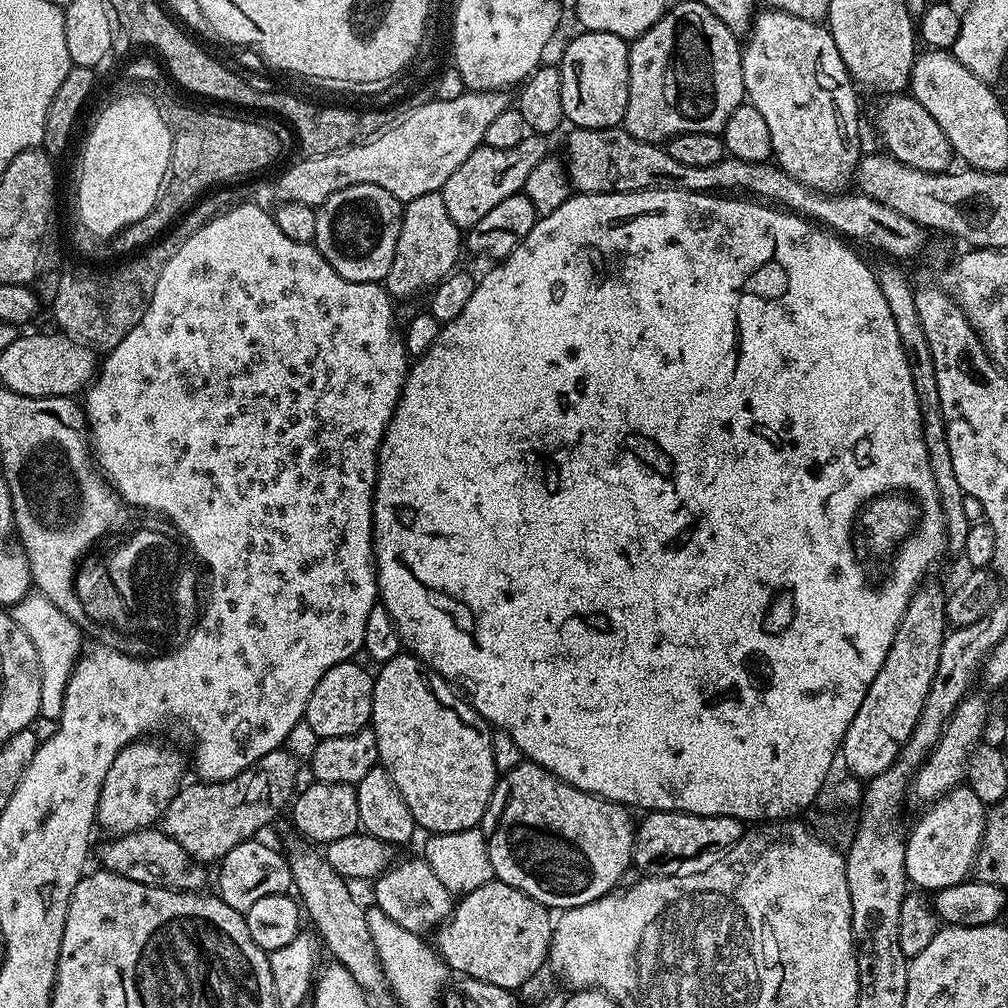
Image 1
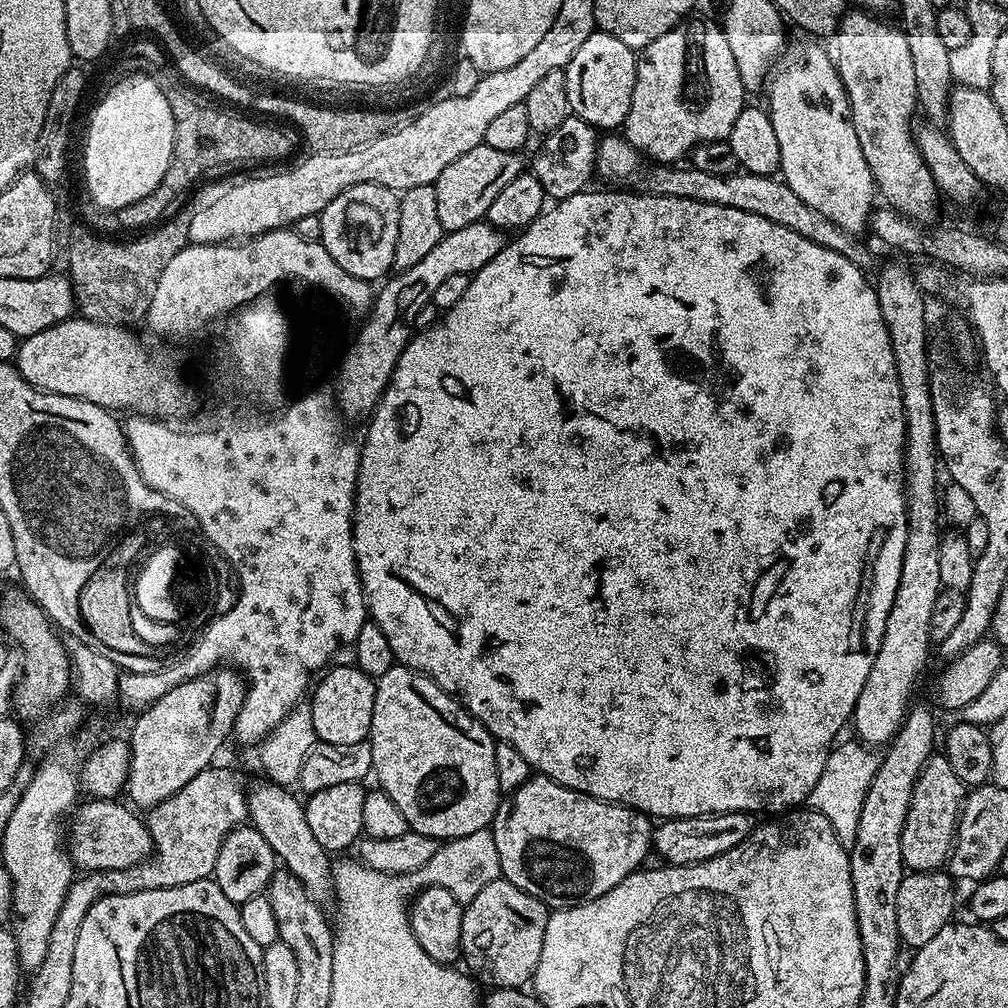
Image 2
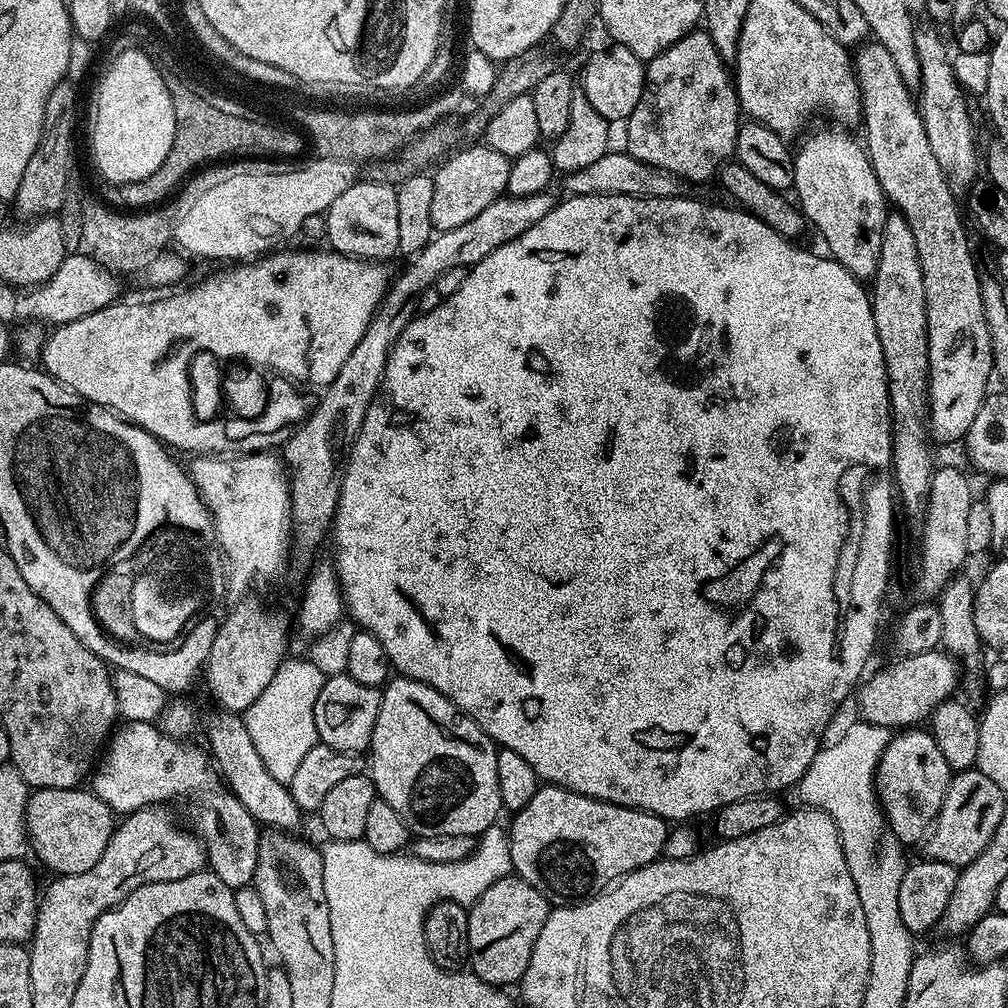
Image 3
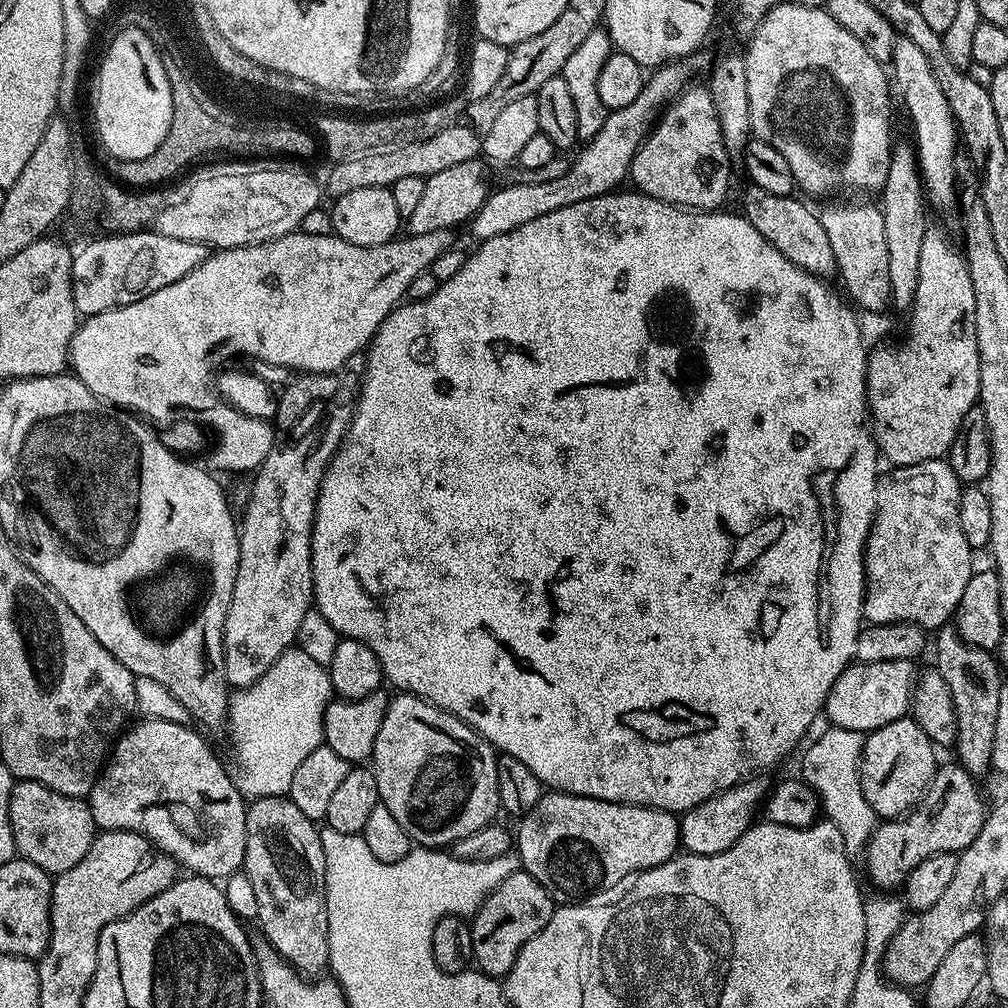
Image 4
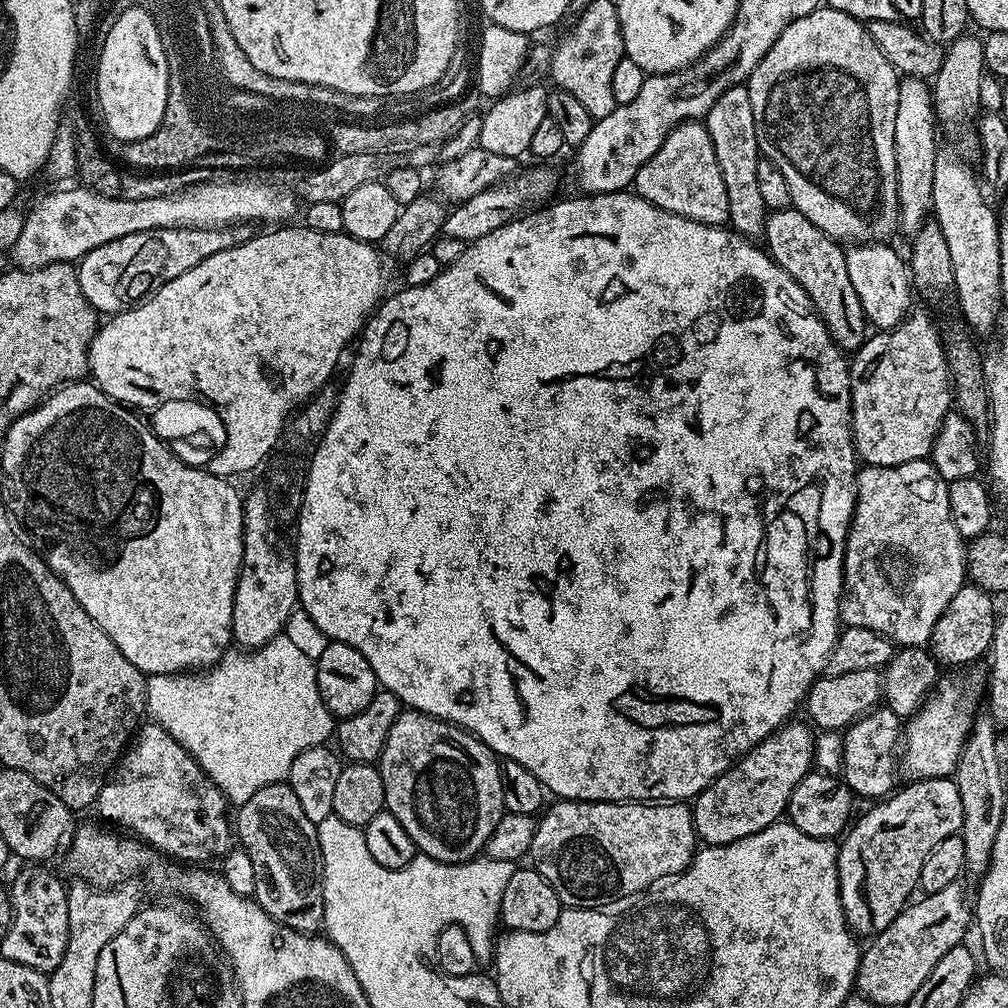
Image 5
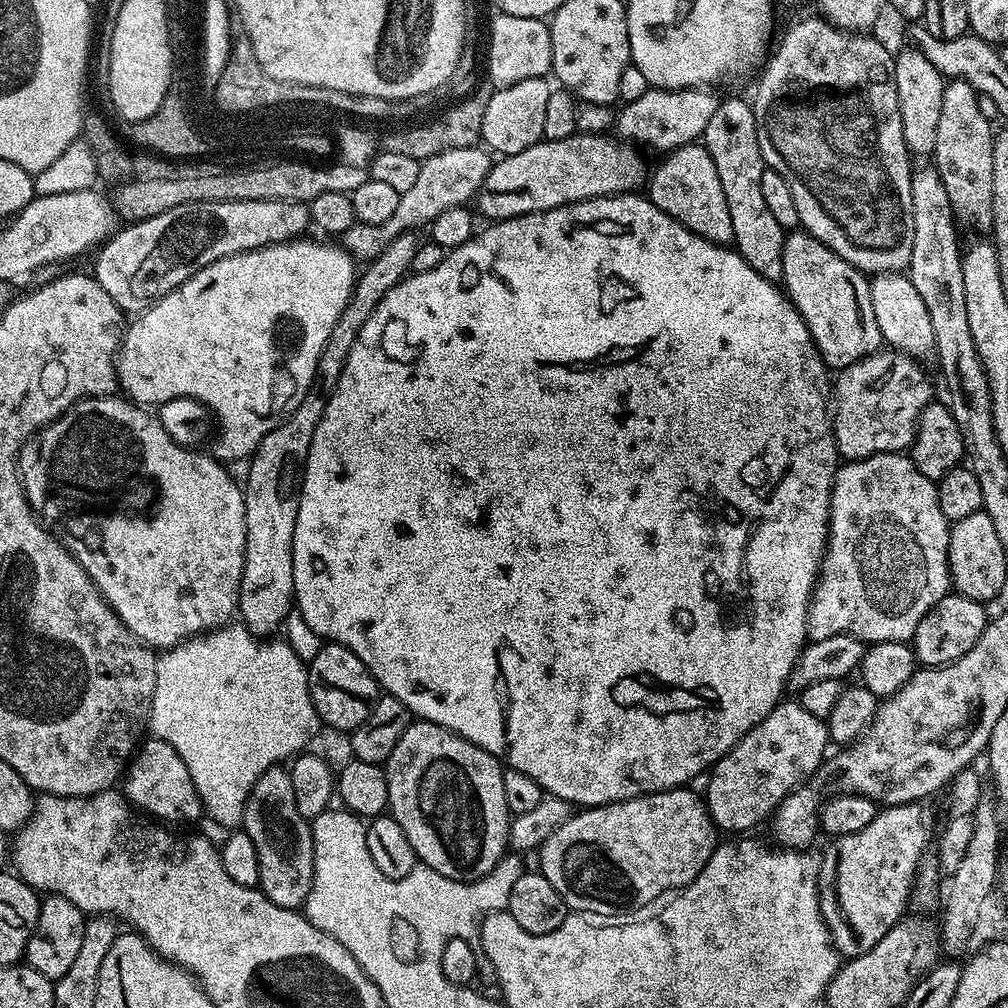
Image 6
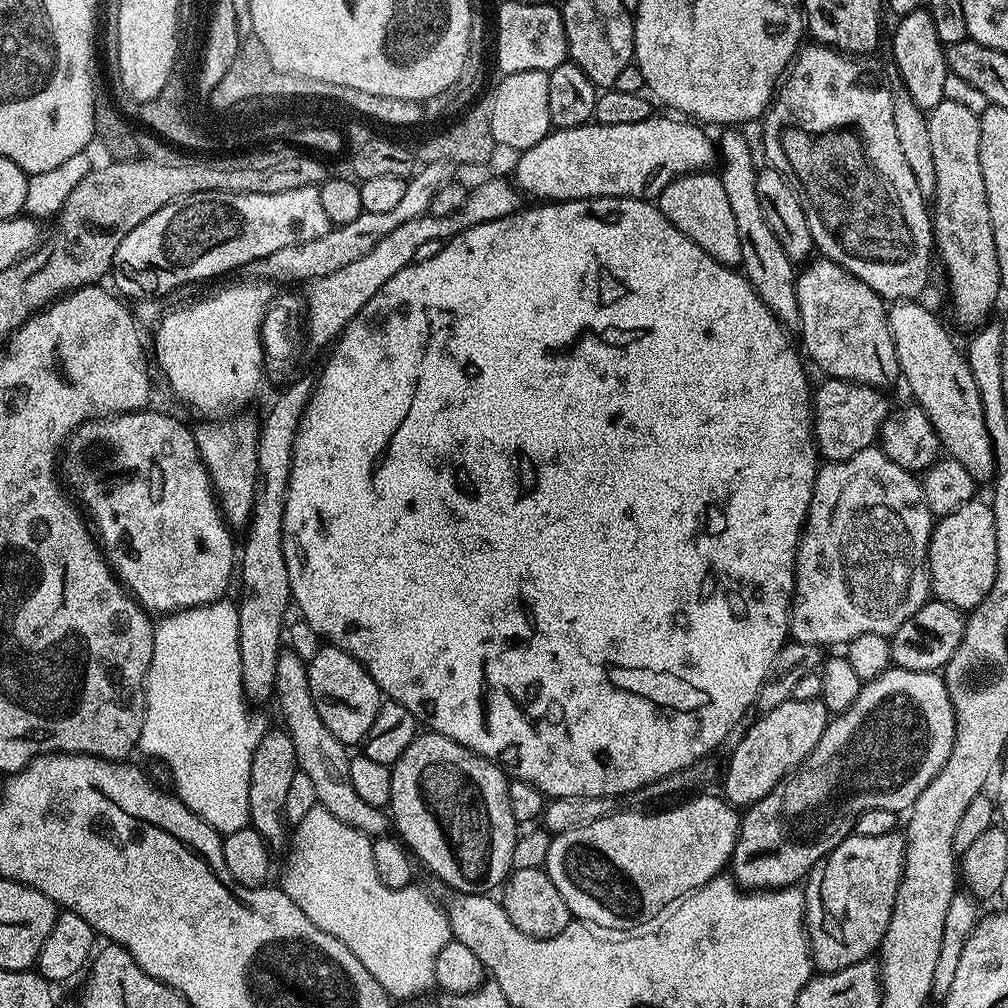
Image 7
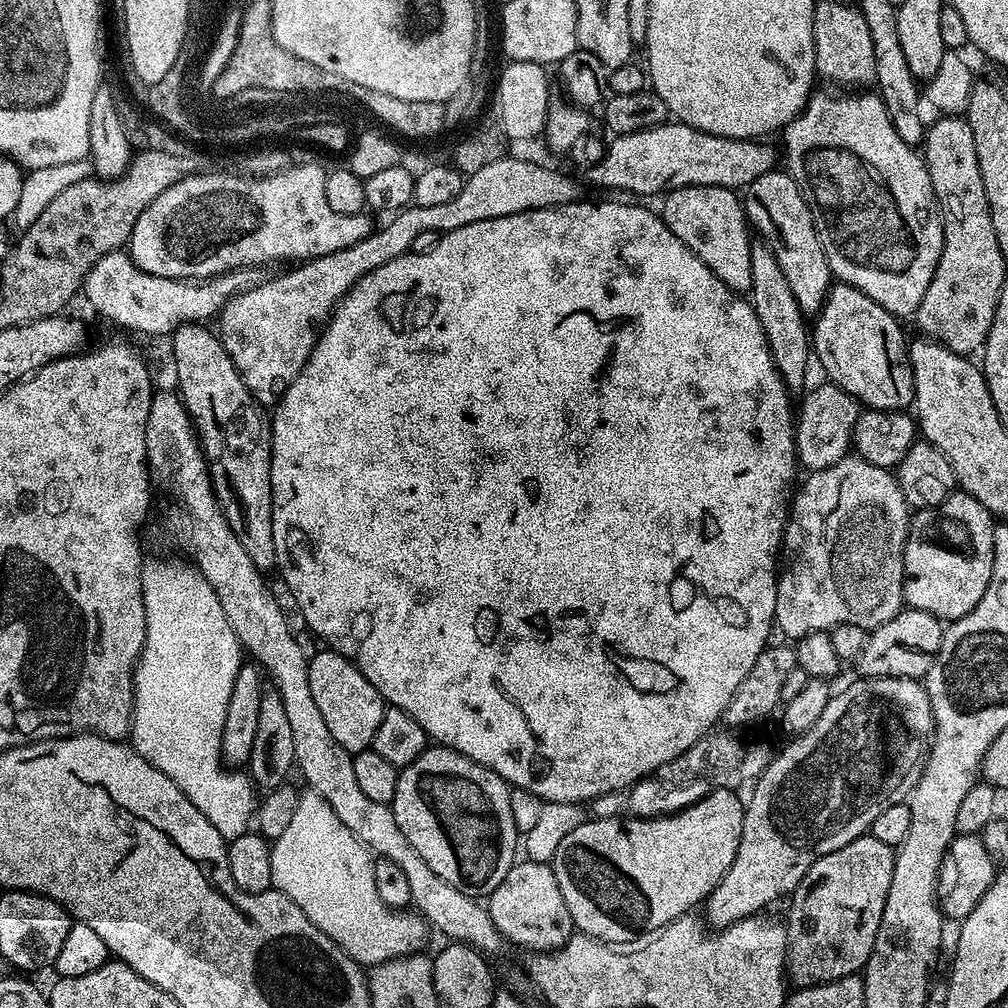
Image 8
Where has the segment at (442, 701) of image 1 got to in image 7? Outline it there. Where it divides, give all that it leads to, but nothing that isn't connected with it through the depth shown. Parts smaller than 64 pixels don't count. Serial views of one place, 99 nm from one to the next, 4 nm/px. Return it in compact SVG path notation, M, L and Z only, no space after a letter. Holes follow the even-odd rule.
M424 730L406 746L391 770L390 820L409 853L419 863L421 860L442 883L449 884L453 893L488 894L493 891L491 888L499 889L513 871L514 846L518 839L518 825L514 814L510 814L509 777L504 769L448 736Z

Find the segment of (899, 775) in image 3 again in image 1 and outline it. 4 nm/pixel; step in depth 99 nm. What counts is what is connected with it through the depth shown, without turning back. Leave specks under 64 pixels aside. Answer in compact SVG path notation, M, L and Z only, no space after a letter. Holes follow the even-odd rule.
M957 786L925 808L928 809L921 814L920 821L907 833L904 845L909 885L920 890L958 886L973 875L976 867L976 856L984 840L986 805L972 788Z

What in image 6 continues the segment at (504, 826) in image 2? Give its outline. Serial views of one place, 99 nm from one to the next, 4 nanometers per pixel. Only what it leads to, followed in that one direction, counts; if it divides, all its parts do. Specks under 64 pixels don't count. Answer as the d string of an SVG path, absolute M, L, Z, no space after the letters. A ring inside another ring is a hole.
M688 786L671 788L665 792L651 792L648 796L639 796L633 800L620 800L616 804L598 804L577 811L566 822L562 822L562 826L558 826L558 830L554 830L554 834L550 834L550 838L546 838L546 842L540 845L538 849L538 855L540 855L539 871L543 872L546 882L550 882L550 886L554 886L554 890L558 890L558 894L564 899L565 904L571 911L593 912L605 918L620 918L625 914L635 913L632 912L635 908L646 907L651 900L658 899L663 892L668 892L667 894L675 893L696 880L696 875L700 873L702 866L706 866L710 854L718 843L718 837L716 837L718 836L718 829L713 824L711 817L708 816L705 801L699 795L696 797L691 792L692 790Z

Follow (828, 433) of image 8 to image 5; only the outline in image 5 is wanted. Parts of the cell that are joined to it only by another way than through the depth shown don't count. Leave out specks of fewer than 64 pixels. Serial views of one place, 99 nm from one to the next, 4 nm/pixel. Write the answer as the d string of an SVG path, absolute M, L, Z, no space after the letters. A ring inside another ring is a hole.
M913 310L909 312L900 325L891 330L877 331L877 336L869 335L864 343L856 349L850 360L848 373L850 374L850 390L852 391L852 441L856 447L856 455L868 466L902 466L902 462L914 462L915 460L926 460L932 455L932 447L936 441L938 430L946 418L948 412L953 411L954 397L952 394L952 372L948 369L948 353L945 341L940 341L940 332L932 321L928 312Z

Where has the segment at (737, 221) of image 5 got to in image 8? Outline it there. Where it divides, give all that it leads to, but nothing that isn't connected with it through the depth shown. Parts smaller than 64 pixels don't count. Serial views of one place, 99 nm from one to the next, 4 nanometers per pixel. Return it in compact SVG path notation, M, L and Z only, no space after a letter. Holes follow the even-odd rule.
M763 242L753 243L750 250L750 280L750 303L754 314L758 314L758 322L762 322L762 330L766 334L766 342L770 346L778 374L789 393L803 393L809 383L808 363L813 363L814 360L810 324L809 321L804 321L807 320L806 313L800 309L798 298L794 298L790 285L786 283L786 274L782 274L778 258L774 258L771 248Z

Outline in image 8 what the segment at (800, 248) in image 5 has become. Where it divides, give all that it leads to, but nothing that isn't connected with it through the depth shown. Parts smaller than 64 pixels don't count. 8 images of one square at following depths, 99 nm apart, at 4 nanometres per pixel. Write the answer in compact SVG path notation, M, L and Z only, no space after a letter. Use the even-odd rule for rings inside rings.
M836 282L828 289L828 297L820 307L815 320L810 328L814 356L818 364L820 360L825 374L828 375L825 377L831 383L846 390L846 394L860 401L865 409L877 408L883 412L899 412L913 407L916 391L912 363L908 357L909 341L904 340L904 332L900 329L901 321L897 317L890 315L882 306L878 306L874 298L862 294L862 290Z

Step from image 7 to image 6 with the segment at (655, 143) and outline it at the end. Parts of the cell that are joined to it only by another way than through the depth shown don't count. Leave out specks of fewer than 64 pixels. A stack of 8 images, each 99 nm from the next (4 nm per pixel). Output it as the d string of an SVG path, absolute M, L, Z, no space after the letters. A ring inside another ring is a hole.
M581 132L561 140L542 139L534 146L521 150L518 154L500 156L493 163L478 193L480 212L485 216L485 221L495 222L550 210L558 206L566 206L579 200L593 200L595 196L618 196L635 193L645 187L650 175L649 165L644 165L640 152L641 149L631 143L613 138L608 134L594 132Z

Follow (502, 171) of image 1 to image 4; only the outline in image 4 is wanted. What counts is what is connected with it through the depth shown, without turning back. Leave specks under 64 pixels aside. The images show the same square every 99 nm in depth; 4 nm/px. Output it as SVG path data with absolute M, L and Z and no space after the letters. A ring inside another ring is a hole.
M477 158L470 162L462 162L459 166L450 166L438 174L427 177L422 190L422 199L418 202L414 214L410 214L406 218L407 235L430 234L430 230L446 230L447 228L456 230L459 229L459 224L467 225L490 195L488 172L484 169L483 163L485 164L483 159Z

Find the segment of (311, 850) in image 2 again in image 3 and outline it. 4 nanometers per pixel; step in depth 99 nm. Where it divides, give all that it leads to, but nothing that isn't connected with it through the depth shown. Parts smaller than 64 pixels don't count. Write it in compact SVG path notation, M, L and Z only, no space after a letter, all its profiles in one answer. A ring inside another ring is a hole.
M216 710L208 720L206 748L223 783L260 826L268 830L296 830L302 819L301 810L287 784L278 782L278 778L266 770L266 762L262 762L258 750L254 750L254 738L250 738L250 730L246 730L243 715Z

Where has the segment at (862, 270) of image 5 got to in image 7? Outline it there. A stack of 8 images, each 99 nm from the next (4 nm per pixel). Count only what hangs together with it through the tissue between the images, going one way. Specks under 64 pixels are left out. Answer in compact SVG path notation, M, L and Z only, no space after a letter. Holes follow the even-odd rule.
M901 300L888 308L888 325L894 338L894 346L900 363L900 374L912 391L911 399L920 405L922 411L930 418L934 430L940 439L941 449L951 459L962 462L966 470L978 482L991 481L996 470L996 459L992 453L990 434L982 418L982 398L978 398L978 386L970 370L965 353L952 345L952 338L944 329L944 324L928 308L923 308L916 300Z

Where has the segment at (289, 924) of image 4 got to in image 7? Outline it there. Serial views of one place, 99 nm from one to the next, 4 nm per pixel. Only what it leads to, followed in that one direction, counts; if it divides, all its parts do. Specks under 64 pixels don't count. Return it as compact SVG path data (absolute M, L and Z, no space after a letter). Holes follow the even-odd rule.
M265 731L264 737L254 750L254 758L250 762L250 786L248 787L248 819L251 827L268 843L269 849L277 850L289 843L290 825L284 818L286 794L290 791L290 781L298 770L294 742L287 731Z

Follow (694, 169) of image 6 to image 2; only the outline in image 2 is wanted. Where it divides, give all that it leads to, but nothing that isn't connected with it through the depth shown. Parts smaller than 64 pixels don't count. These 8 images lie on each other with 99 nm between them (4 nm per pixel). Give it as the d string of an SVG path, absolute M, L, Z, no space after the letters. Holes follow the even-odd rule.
M685 18L666 30L662 38L654 38L650 46L639 49L636 57L634 98L630 98L630 114L626 114L622 135L639 150L641 157L661 164L675 165L689 155L693 148L715 140L727 140L738 114L746 107L746 93L742 86L742 74L738 74L738 62L726 42L726 34L719 23L712 20Z

